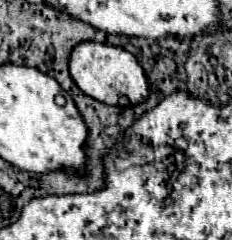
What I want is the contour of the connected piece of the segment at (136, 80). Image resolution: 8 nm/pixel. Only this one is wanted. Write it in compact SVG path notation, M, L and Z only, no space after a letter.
M80 43L74 47L70 57L70 75L74 83L90 97L106 105L140 105L150 97L150 81L132 53L122 47L112 47L104 43Z

